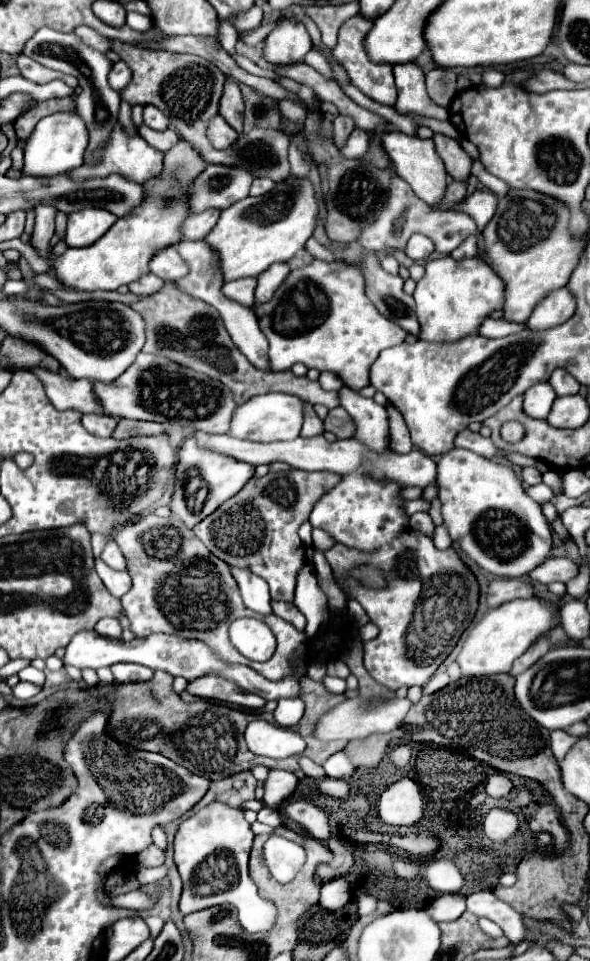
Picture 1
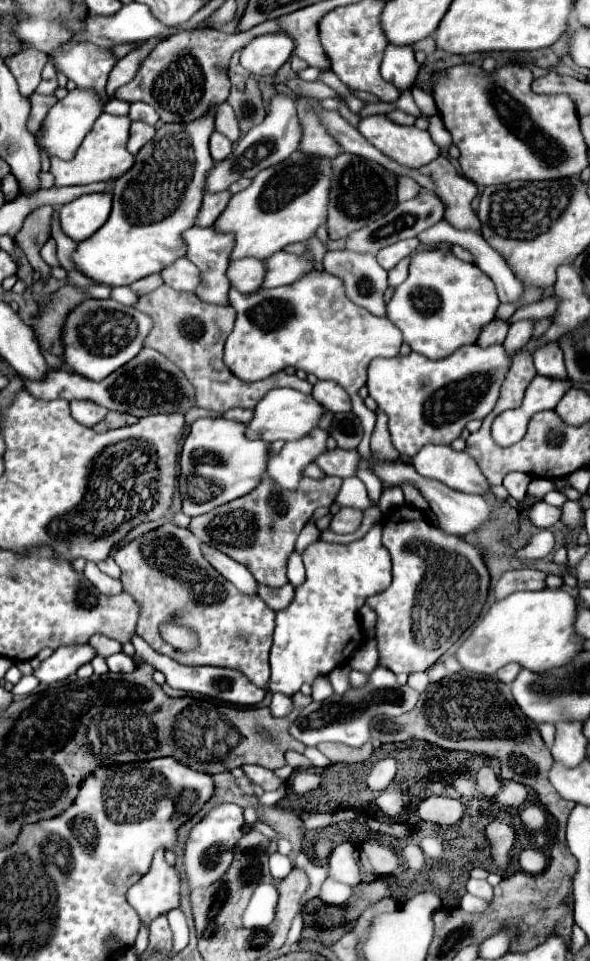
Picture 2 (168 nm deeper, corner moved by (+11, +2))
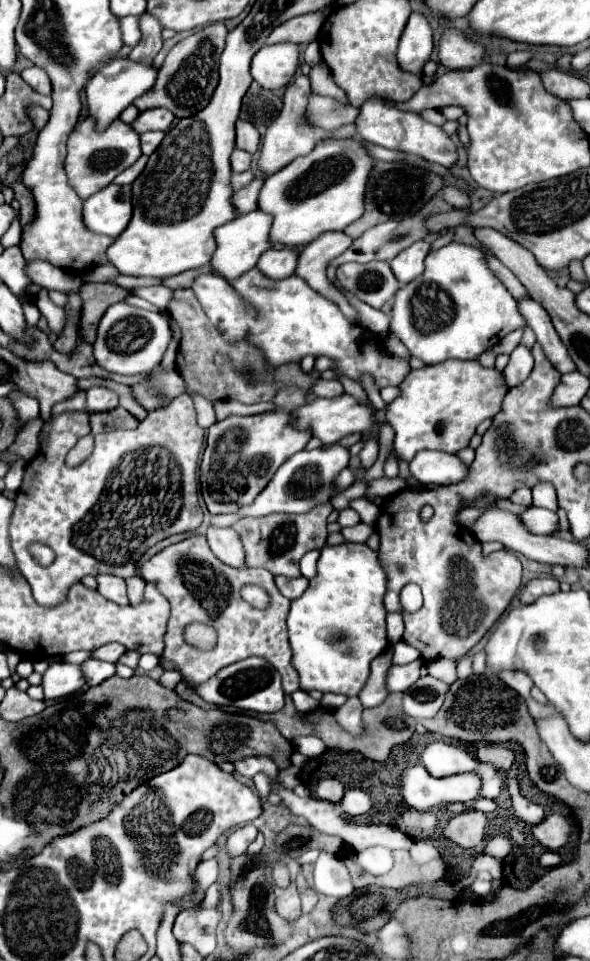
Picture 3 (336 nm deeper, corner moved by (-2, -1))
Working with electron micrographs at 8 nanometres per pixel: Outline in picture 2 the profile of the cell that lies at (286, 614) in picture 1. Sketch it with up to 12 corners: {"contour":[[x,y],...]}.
{"contour":[[259,585],[259,597],[273,609],[283,611],[293,599],[293,587]]}

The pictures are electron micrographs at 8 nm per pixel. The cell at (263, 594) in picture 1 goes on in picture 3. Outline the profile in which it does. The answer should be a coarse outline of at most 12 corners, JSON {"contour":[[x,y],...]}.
{"contour":[[210,526],[210,550],[232,568],[244,568],[244,550],[234,528]]}

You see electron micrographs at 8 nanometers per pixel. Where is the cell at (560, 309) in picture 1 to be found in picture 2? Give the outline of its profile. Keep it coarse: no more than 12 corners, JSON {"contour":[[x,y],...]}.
{"contour":[[533,319],[515,321],[507,333],[507,351],[519,351],[533,337]]}

